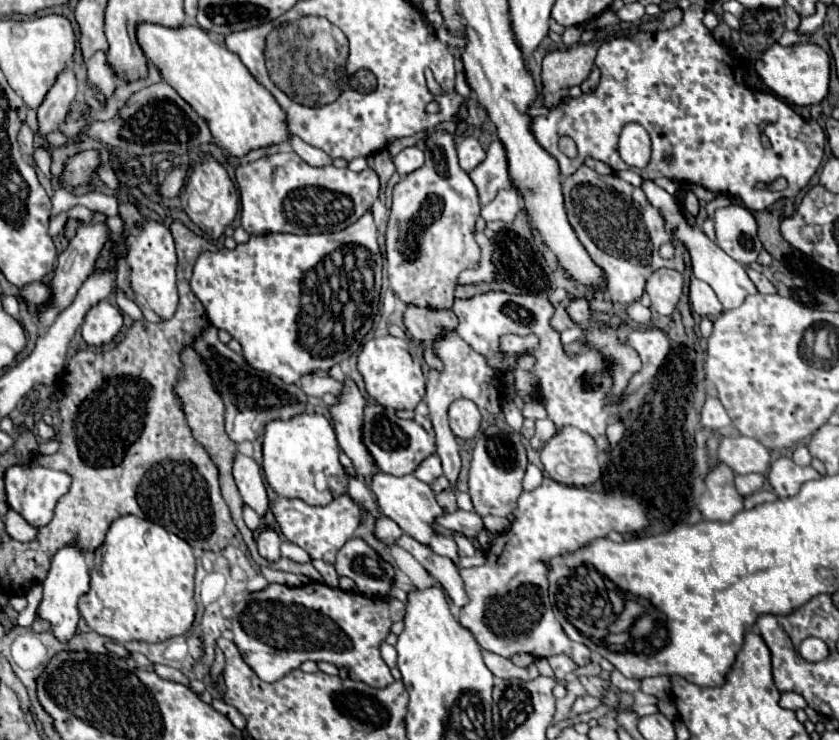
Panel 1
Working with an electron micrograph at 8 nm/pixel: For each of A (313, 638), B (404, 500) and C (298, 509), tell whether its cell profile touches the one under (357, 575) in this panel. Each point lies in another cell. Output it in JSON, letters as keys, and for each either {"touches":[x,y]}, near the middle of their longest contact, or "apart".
{"A":{"touches":[370,596]},"B":"apart","C":{"touches":[340,548]}}

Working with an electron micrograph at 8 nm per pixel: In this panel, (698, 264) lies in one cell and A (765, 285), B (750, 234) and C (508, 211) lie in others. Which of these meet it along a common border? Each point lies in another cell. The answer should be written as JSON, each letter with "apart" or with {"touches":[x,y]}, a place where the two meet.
{"A":{"touches":[750,280]},"B":{"touches":[730,255]},"C":"apart"}

